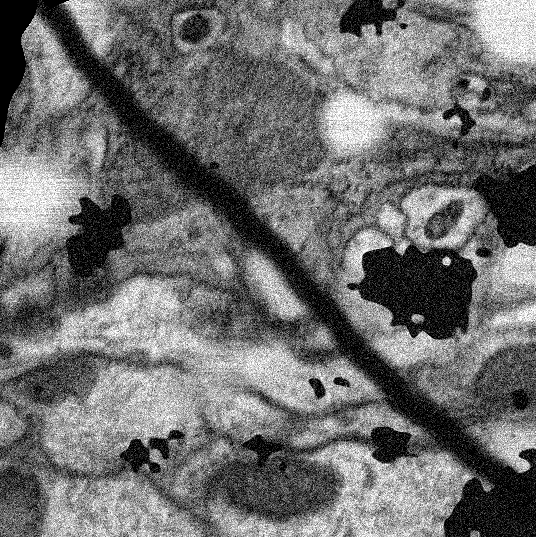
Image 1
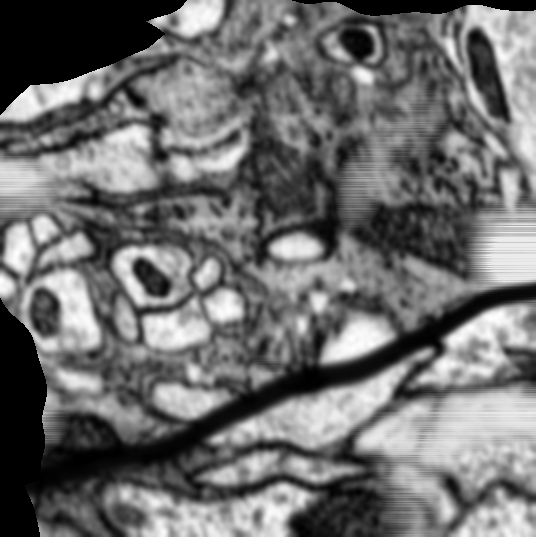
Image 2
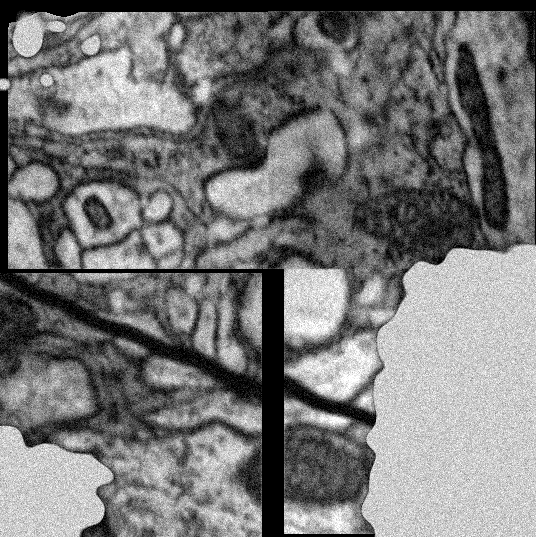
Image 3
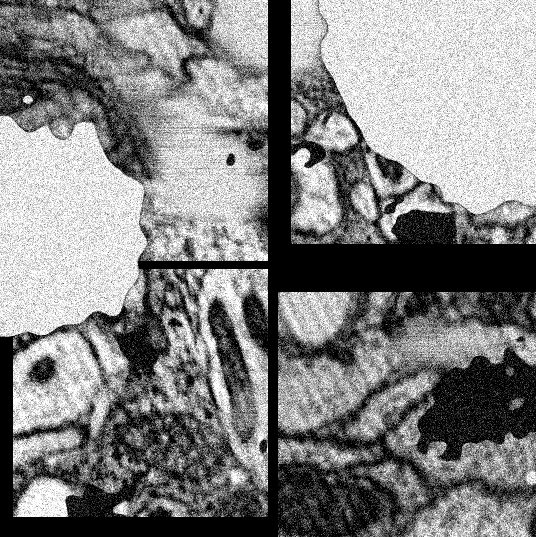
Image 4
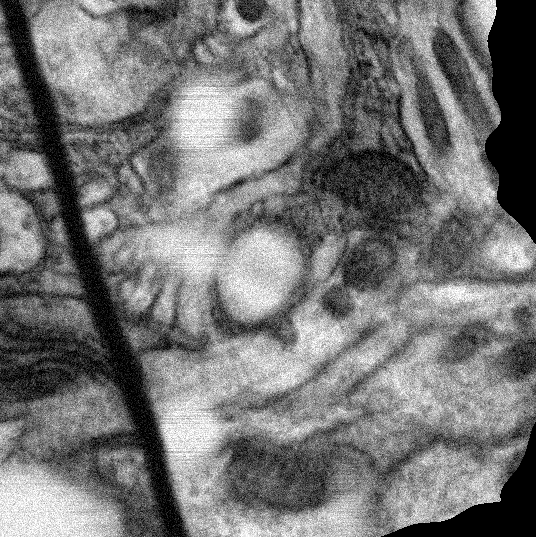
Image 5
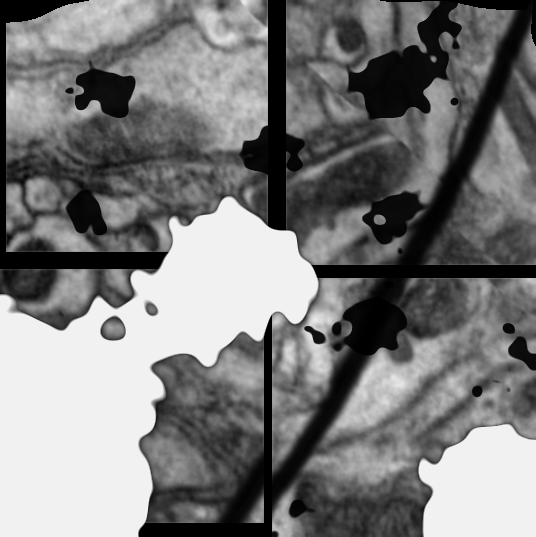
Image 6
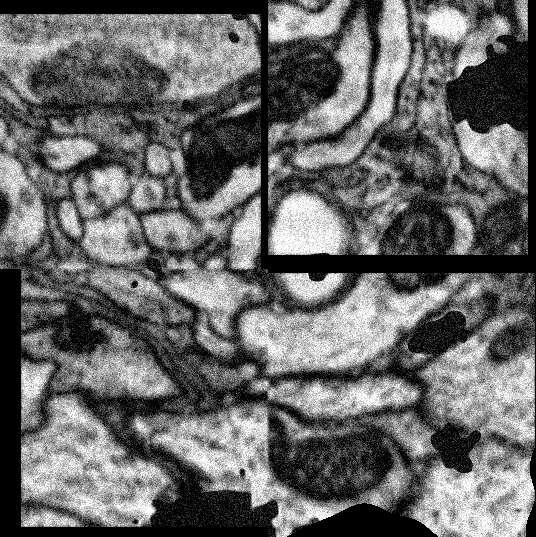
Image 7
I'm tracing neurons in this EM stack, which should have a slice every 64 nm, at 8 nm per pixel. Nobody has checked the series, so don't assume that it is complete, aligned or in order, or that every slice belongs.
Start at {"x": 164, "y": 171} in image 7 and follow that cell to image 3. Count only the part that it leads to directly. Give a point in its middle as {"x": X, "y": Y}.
{"x": 161, "y": 206}

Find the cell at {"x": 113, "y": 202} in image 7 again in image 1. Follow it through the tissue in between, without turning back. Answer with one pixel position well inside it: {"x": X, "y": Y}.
{"x": 442, "y": 217}

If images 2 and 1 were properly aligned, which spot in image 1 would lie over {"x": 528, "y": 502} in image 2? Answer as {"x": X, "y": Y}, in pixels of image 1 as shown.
{"x": 89, "y": 475}

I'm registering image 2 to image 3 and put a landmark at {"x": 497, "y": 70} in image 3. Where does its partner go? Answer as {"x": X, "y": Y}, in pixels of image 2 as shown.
{"x": 516, "y": 69}

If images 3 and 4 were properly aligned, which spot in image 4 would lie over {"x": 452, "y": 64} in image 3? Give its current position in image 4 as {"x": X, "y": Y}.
{"x": 200, "y": 295}

